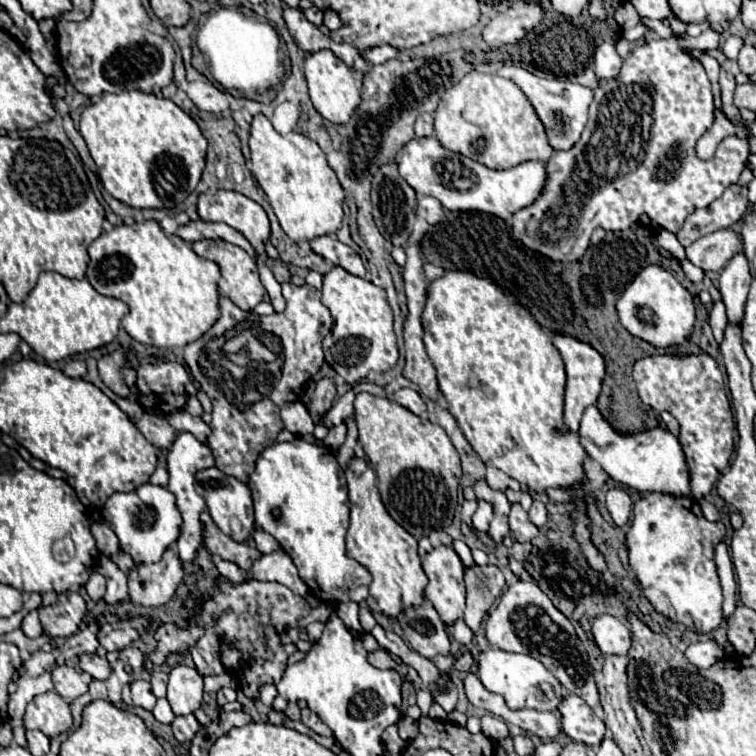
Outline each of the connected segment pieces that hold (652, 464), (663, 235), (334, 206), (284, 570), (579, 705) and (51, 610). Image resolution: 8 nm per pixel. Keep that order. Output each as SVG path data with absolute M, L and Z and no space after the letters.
M588 406L580 420L580 442L590 458L594 458L614 480L634 488L638 492L666 492L670 496L690 496L690 472L682 446L674 434L666 428L654 428L640 434L618 434L598 412L596 406Z
M662 230L660 234L658 234L658 244L664 248L664 250L668 250L676 260L684 260L686 258L686 254L684 254L684 246L678 242L678 238L672 234L672 232L668 232L668 230Z
M258 114L250 128L250 150L252 174L266 192L282 230L292 242L310 242L318 236L334 234L342 226L344 192L334 170L328 166L324 152L314 140L298 132L280 136L268 118Z
M276 550L272 554L264 554L262 558L258 558L248 574L254 580L280 582L280 584L288 586L298 596L306 596L308 594L306 582L298 576L298 570L296 570L294 562L282 550Z
M568 694L560 700L558 720L564 734L568 734L574 742L582 742L592 748L596 748L602 742L606 732L604 722L576 694Z
M68 592L58 596L58 600L50 606L38 608L42 628L48 636L68 638L78 632L78 626L86 614L86 602L80 594Z

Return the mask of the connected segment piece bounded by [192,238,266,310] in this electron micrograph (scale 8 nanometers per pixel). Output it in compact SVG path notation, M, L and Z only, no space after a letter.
M216 238L216 240L198 240L192 244L192 250L198 254L198 256L204 256L208 260L214 260L218 266L220 266L220 282L218 282L218 290L222 296L230 298L238 308L242 310L252 310L258 302L262 302L266 290L260 282L260 274L258 274L258 266L256 262L240 248L240 246L234 246L222 238Z

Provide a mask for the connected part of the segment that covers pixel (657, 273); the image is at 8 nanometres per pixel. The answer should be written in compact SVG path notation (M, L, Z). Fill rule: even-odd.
M652 264L642 268L642 272L632 280L632 284L620 296L616 308L622 326L632 336L642 338L656 348L668 348L672 344L686 342L696 320L692 294L668 270Z

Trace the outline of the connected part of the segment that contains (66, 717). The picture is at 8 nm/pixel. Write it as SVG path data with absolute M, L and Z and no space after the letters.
M54 690L34 696L26 706L24 728L42 730L46 736L58 736L72 726L72 714L68 704Z

